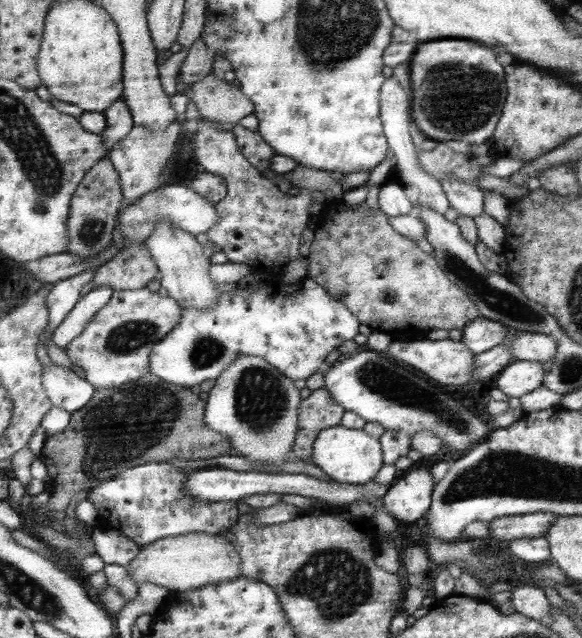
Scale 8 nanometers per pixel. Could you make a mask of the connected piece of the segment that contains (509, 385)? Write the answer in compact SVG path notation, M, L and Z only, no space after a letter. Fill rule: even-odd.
M512 361L496 375L496 389L508 395L517 397L534 391L543 385L545 374L537 361Z

